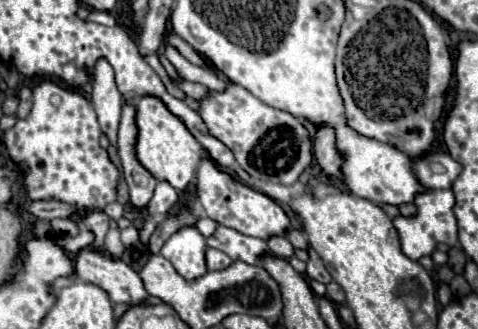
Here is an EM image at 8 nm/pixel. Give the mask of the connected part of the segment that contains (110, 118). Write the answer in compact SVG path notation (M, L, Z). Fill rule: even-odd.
M98 58L94 64L94 90L92 90L92 104L98 114L98 122L102 132L116 144L118 122L122 112L122 94L114 80L114 70L106 58Z

